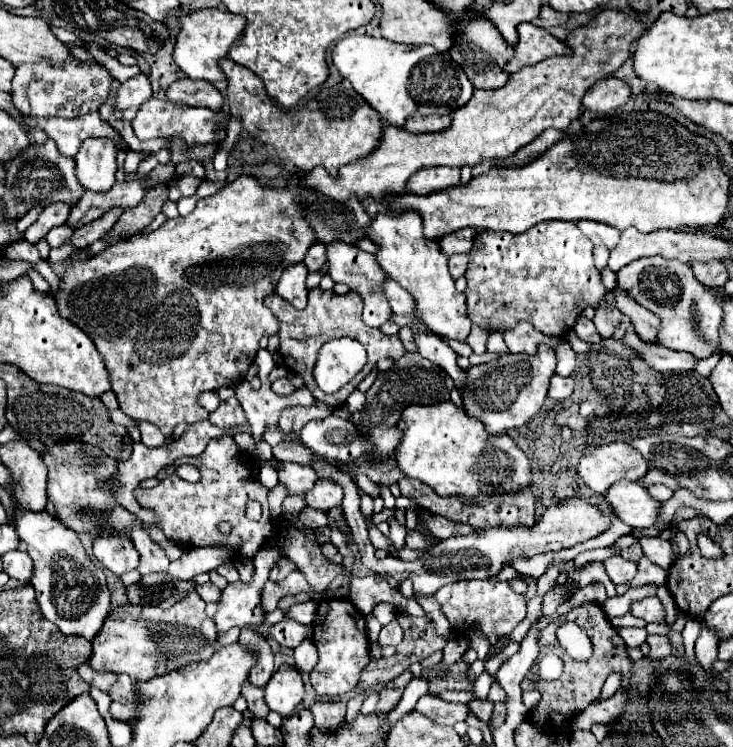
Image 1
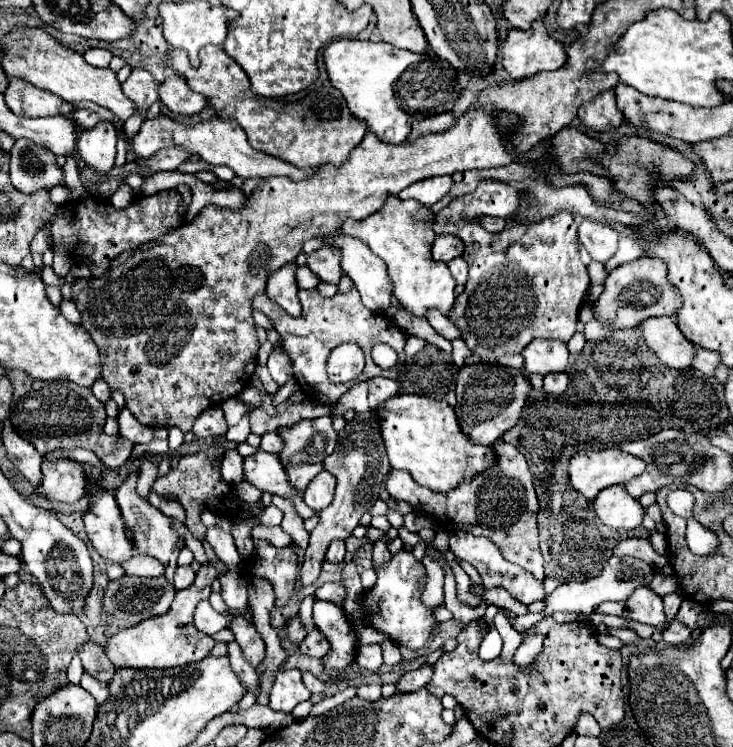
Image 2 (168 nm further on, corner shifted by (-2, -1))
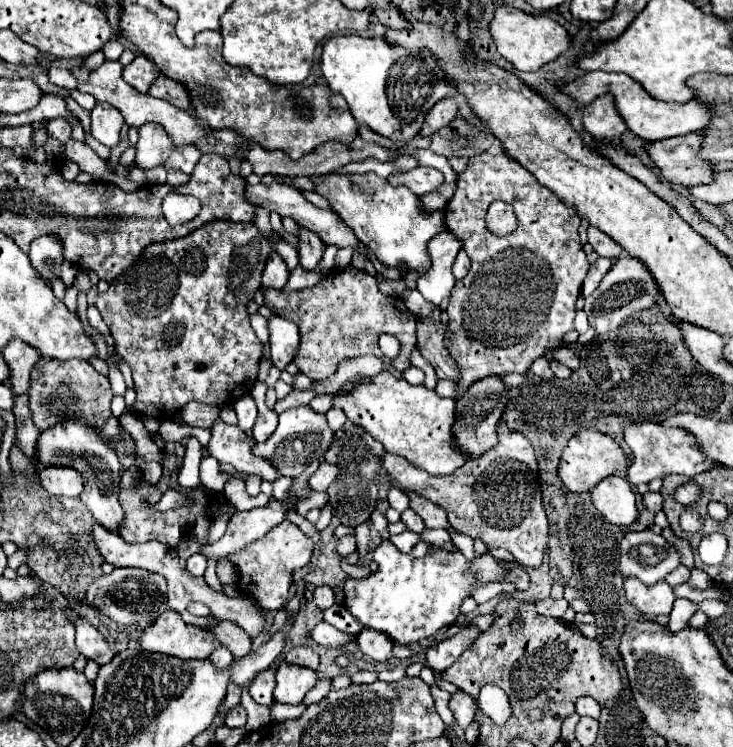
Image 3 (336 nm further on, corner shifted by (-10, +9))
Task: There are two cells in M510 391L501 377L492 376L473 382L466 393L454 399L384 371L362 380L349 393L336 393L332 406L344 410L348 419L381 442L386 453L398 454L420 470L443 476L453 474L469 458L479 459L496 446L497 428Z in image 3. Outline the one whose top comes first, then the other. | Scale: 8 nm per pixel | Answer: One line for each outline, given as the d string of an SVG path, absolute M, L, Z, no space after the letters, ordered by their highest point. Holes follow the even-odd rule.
M384 371L362 380L349 393L336 393L332 406L344 410L348 419L381 442L386 453L398 454L429 474L453 474L469 459L468 455L460 453L452 433L456 399L437 394L435 389L426 388L423 384L416 386L403 377L396 378Z
M492 376L473 382L466 393L456 399L455 423L452 433L460 453L468 455L470 459L479 459L489 449L498 443L497 428L502 422L501 415L506 408L507 397L510 389L505 386L501 377Z

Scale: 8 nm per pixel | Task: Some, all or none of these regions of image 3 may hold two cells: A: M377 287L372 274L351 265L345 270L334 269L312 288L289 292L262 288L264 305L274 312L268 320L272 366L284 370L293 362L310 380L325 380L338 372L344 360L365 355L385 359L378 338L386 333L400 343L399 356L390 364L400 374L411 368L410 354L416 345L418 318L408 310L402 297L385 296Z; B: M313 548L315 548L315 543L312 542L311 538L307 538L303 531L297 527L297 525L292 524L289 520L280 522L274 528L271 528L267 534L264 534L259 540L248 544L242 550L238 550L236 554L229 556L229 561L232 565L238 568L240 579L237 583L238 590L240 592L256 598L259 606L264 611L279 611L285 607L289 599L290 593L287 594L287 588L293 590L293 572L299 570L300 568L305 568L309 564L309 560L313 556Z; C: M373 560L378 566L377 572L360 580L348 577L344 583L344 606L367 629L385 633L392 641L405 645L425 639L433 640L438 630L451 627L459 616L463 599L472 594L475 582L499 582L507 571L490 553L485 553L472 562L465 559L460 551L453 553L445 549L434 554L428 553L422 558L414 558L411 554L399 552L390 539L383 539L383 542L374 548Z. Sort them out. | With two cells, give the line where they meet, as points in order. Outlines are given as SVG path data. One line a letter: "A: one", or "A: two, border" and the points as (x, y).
A: two, border (274, 315), (290, 319), (297, 326), (299, 344), (292, 359), (293, 361)
B: one
C: one

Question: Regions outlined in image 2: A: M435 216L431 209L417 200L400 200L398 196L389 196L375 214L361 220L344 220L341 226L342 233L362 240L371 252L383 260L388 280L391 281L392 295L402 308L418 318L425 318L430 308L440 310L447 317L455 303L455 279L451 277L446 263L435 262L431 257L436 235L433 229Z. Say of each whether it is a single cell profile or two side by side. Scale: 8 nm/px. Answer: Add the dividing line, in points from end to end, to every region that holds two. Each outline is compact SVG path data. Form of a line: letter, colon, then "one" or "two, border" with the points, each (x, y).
A: one

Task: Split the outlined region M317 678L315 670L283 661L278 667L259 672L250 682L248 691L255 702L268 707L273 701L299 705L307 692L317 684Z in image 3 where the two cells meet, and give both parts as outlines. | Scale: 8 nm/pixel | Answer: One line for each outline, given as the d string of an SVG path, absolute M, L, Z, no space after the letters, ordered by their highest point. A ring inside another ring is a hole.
M280 662L277 667L274 701L287 705L299 705L304 696L317 684L315 670L290 662Z
M277 667L267 668L257 674L248 686L249 695L258 704L270 706L274 701L273 691L276 685Z

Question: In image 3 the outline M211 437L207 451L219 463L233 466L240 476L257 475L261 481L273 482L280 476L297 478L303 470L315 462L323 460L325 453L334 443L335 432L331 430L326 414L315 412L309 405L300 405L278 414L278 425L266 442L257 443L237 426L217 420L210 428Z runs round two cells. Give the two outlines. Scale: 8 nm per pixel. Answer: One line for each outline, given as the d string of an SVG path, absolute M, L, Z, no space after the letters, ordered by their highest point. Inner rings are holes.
M300 405L278 414L278 425L266 442L257 443L252 453L258 457L265 457L282 476L297 478L303 470L315 462L323 460L325 453L334 443L335 432L331 430L326 414L315 412L309 405Z
M219 419L210 431L211 437L206 446L207 451L219 463L230 464L240 476L257 475L261 481L272 483L282 476L275 465L267 461L267 458L258 457L252 453L257 441L243 433L239 425L231 426Z

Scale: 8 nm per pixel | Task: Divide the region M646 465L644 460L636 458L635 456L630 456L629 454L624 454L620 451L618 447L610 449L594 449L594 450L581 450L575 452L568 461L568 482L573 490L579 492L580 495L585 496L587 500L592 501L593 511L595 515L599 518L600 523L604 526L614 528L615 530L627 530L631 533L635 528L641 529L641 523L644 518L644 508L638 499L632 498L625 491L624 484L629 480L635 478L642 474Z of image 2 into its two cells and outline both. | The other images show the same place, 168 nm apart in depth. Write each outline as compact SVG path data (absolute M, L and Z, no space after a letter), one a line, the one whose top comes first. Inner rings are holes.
M618 447L610 449L581 450L575 452L568 461L568 482L573 490L592 501L597 494L614 485L624 485L642 474L646 465L644 460L624 454Z
M614 485L605 488L592 500L592 504L595 515L604 526L614 528L615 530L627 530L631 533L635 533L633 532L635 528L638 530L642 528L641 523L645 510L642 504L638 502L638 499L632 498L632 496L627 494L624 485Z

